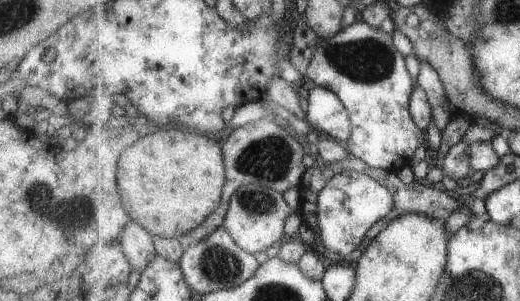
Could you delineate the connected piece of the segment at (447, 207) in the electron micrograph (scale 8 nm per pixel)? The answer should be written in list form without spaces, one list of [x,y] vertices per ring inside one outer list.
[[[369,167],[367,173],[378,180],[379,183],[385,185],[388,190],[393,194],[395,198],[395,210],[389,213],[389,216],[380,220],[369,232],[368,237],[363,241],[363,244],[353,253],[353,264],[356,265],[358,260],[367,252],[367,249],[371,246],[371,243],[389,228],[389,225],[399,217],[403,215],[413,213],[422,214],[440,221],[448,221],[453,215],[458,213],[464,208],[464,202],[461,198],[453,198],[449,192],[443,192],[439,188],[433,188],[433,186],[427,186],[423,182],[419,182],[419,179],[414,180],[412,183],[405,184],[395,171],[389,171],[387,169],[375,170],[374,167]]]

